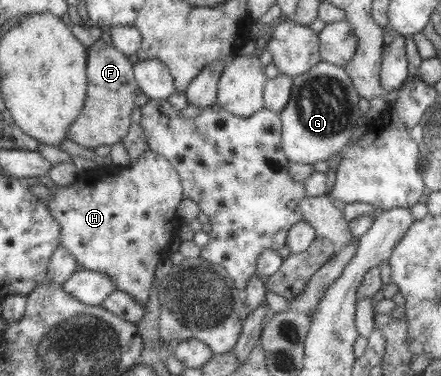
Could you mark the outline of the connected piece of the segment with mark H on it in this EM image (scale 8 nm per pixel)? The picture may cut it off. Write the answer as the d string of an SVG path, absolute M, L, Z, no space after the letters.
M149 150L131 166L97 167L86 172L74 184L50 189L53 197L48 202L49 209L62 225L60 246L67 248L84 269L115 278L120 290L146 304L152 294L152 282L155 282L158 266L172 252L172 244L177 240L182 225L178 206L186 196L177 168L163 154Z

